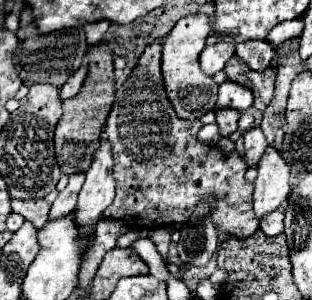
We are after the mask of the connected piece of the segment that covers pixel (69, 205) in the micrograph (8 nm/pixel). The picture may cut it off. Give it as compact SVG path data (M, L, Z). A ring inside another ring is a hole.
M74 173L70 175L70 181L66 185L66 189L60 191L60 195L56 197L56 201L52 203L50 209L50 219L58 219L66 213L72 213L76 209L76 199L78 199L78 191L84 183L84 173Z

